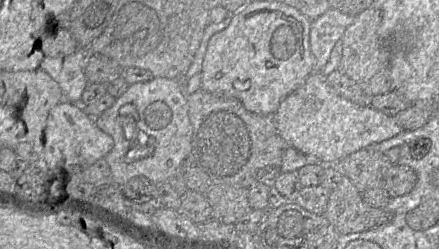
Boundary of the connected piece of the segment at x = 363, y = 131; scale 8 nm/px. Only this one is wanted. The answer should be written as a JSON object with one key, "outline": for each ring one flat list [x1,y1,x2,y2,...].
{"outline":[[320,72,311,73,305,81,286,96,272,115,280,136,289,147,299,152,316,156,324,165,336,165,345,157,373,144,378,144,399,134,403,129,394,116,367,106,357,106,351,101,339,96,327,83,326,76]]}

